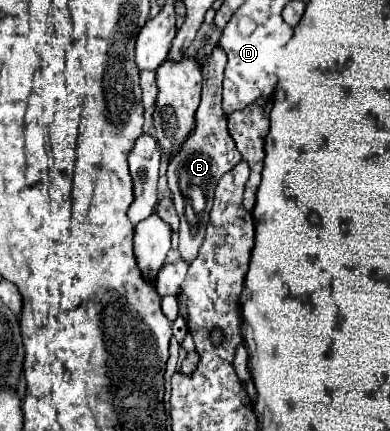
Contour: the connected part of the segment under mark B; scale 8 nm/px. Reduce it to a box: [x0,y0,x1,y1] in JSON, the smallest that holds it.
[168,48,240,264]

